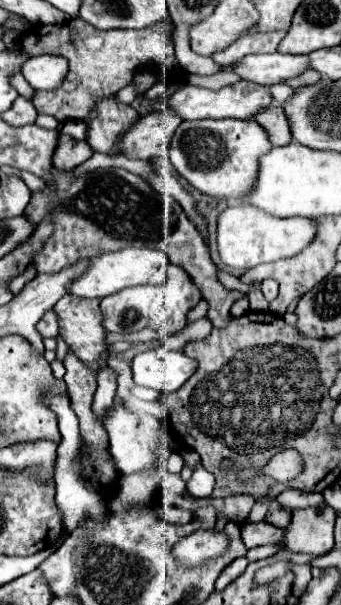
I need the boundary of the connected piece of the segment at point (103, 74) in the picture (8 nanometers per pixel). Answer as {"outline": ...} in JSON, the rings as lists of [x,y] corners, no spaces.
{"outline":[[[80,18],[60,26],[34,26],[32,34],[26,32],[20,36],[22,50],[28,56],[54,54],[68,60],[68,74],[56,90],[36,90],[38,114],[50,114],[58,122],[84,120],[98,98],[116,94],[120,88],[130,84],[140,64],[158,64],[160,68],[174,68],[180,72],[174,58],[174,44],[168,42],[172,28],[172,24],[160,22],[148,30],[96,30]]]}

